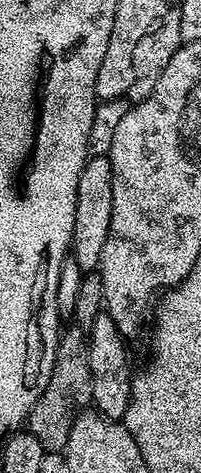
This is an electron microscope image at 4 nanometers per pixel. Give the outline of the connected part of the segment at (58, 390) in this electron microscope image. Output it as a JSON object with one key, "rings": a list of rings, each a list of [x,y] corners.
{"rings":[[[72,324],[55,347],[52,372],[44,392],[37,398],[26,421],[28,432],[36,436],[48,454],[63,451],[71,426],[82,411],[91,405],[92,376],[88,361],[89,339],[85,330]]]}

